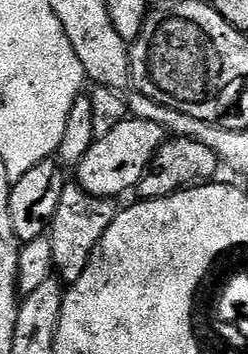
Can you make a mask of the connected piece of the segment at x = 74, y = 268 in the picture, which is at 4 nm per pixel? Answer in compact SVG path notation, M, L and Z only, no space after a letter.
M64 182L61 189L61 201L57 201L55 216L49 228L49 238L53 245L55 258L54 270L60 280L68 284L75 283L81 273L85 273L85 265L95 252L95 246L105 237L105 229L114 221L117 214L115 199L102 199L89 193L78 182Z

